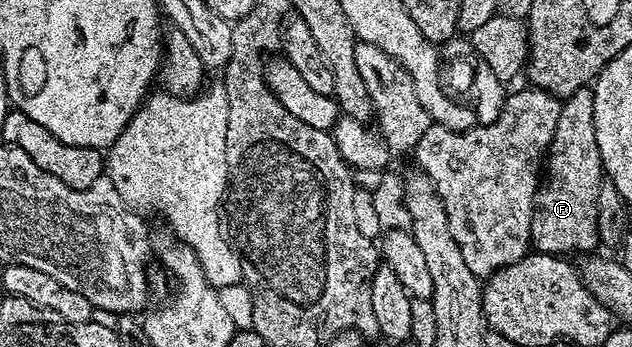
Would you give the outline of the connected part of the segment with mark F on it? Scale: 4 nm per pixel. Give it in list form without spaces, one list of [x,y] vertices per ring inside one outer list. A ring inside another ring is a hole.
[[[586,87],[561,101],[559,123],[547,154],[547,176],[533,206],[531,245],[536,252],[589,255],[598,248],[597,212],[602,180],[599,139],[595,139],[595,99],[592,88]]]

